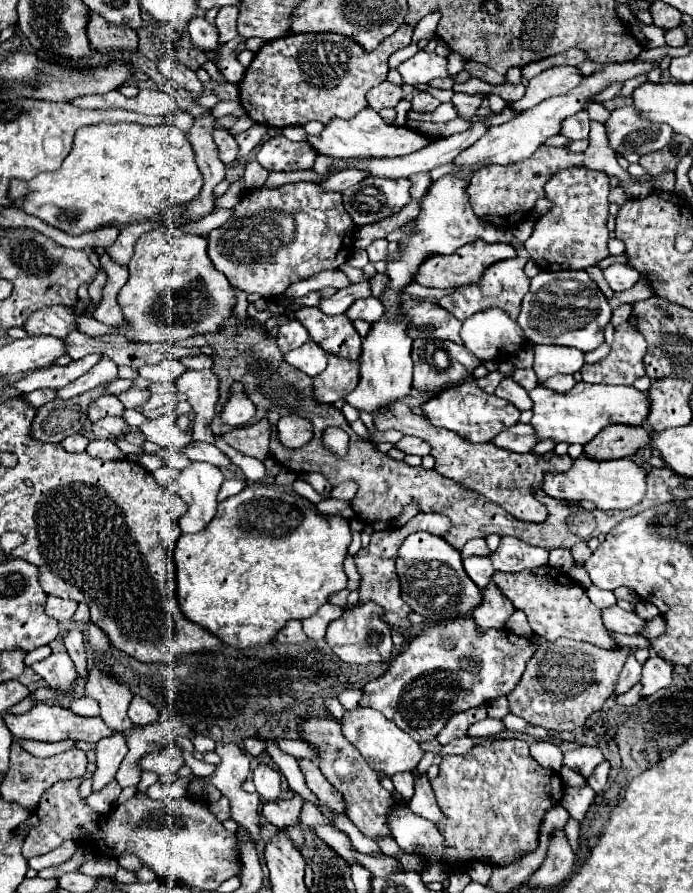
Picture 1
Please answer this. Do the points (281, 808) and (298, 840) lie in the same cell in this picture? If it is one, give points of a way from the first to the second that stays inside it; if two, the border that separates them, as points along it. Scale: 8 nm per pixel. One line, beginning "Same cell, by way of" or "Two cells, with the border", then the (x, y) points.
Two cells, with the border (281, 831), (288, 825), (293, 825), (295, 822), (298, 822), (300, 819)

